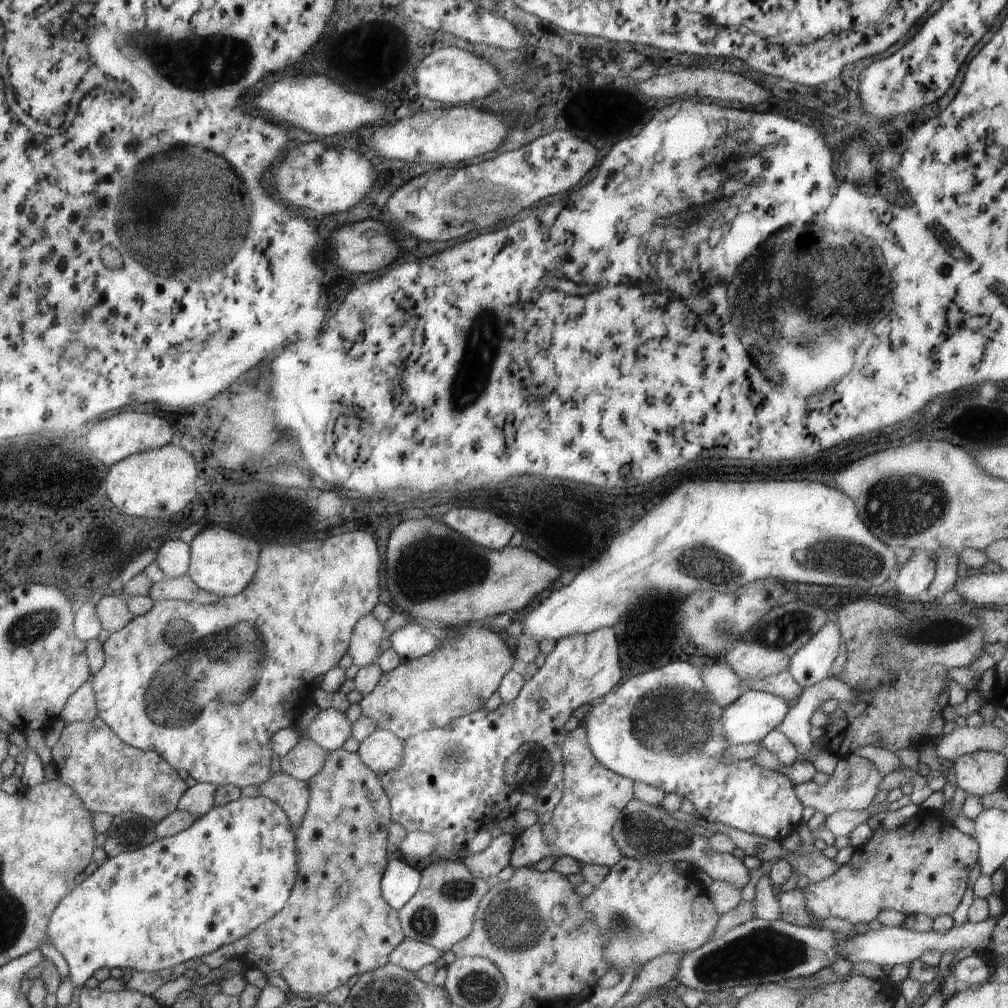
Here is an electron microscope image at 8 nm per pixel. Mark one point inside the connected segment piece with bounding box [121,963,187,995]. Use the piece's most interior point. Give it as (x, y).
(145, 983)

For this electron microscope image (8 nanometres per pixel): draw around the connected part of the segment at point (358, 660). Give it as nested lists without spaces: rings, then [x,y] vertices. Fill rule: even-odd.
[[[364,614],[352,628],[348,654],[352,658],[352,664],[360,666],[372,663],[379,656],[378,644],[385,638],[384,624],[380,623],[371,615]]]

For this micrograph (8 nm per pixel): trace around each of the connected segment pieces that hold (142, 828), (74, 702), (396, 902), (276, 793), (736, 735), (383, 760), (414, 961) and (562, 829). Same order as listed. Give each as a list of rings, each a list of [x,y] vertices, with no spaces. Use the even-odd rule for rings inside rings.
[[[132,812],[112,817],[102,846],[107,858],[151,844],[158,838],[155,825],[153,820]]]
[[[91,678],[87,679],[71,696],[67,697],[60,710],[59,720],[63,723],[90,721],[96,717],[96,700]]]
[[[390,858],[380,880],[383,900],[396,911],[417,892],[421,873],[399,858]]]
[[[274,773],[266,783],[258,786],[259,795],[274,800],[285,813],[290,831],[296,835],[310,799],[306,781],[291,778],[285,773]]]
[[[744,689],[729,706],[724,707],[722,712],[722,729],[728,744],[747,744],[753,741],[759,743],[783,720],[788,710],[788,702],[783,697],[763,691]]]
[[[376,728],[359,744],[356,753],[375,773],[394,769],[402,757],[402,740],[391,731]]]
[[[404,938],[389,953],[388,962],[415,973],[419,967],[435,962],[442,954],[440,950],[428,944]]]
[[[579,724],[574,730],[569,731],[562,744],[563,790],[562,797],[552,810],[551,824],[556,828],[557,836],[552,843],[545,843],[540,836],[541,825],[534,823],[514,837],[514,845],[510,854],[508,865],[511,868],[531,867],[537,861],[547,856],[553,858],[571,857],[578,860],[582,865],[601,865],[610,868],[620,858],[620,850],[611,836],[611,827],[618,812],[634,798],[633,781],[627,777],[605,768],[591,752],[586,741],[586,730],[583,724]]]

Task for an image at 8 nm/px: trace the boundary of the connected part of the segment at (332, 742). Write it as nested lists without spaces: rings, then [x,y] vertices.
[[[326,708],[311,720],[306,732],[315,744],[329,752],[341,747],[351,737],[352,723],[344,712]]]

